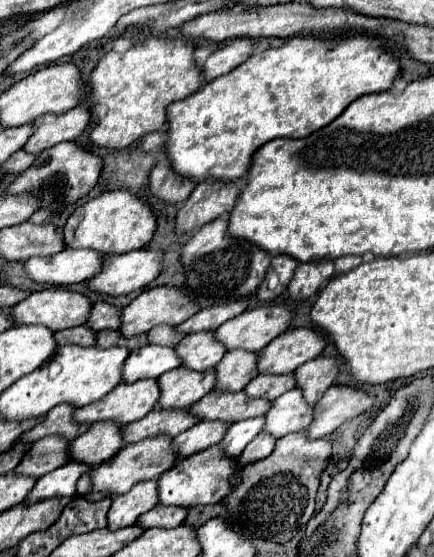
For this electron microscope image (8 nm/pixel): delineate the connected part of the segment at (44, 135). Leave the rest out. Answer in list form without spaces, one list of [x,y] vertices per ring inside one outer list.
[[[78,105],[62,115],[42,115],[34,125],[32,137],[26,141],[24,151],[38,155],[42,149],[48,149],[62,141],[76,139],[90,123],[90,113],[84,105]]]

